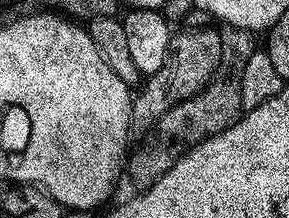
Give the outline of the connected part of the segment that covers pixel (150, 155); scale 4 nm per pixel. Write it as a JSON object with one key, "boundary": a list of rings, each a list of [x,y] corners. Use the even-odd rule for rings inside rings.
{"boundary":[[[222,29],[221,43],[223,44],[223,52],[221,53],[221,66],[214,74],[213,81],[209,82],[195,96],[191,96],[187,100],[172,106],[153,126],[153,129],[138,141],[141,143],[137,147],[135,147],[136,145],[132,147],[127,158],[127,178],[129,174],[130,180],[137,185],[136,189],[138,191],[150,190],[188,150],[195,148],[200,142],[205,142],[211,136],[215,136],[237,123],[238,118],[243,113],[241,108],[241,77],[243,76],[243,68],[247,65],[247,60],[253,55],[255,49],[253,38],[254,35],[247,30]]]}

